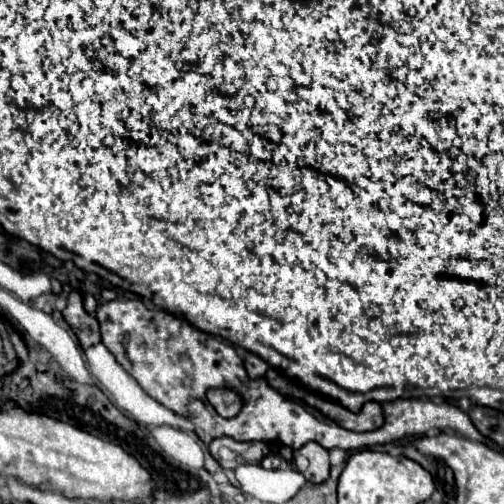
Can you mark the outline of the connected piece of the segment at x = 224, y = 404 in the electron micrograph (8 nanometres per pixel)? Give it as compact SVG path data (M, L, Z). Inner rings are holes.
M210 389L206 399L222 417L234 417L242 407L242 399L230 389Z

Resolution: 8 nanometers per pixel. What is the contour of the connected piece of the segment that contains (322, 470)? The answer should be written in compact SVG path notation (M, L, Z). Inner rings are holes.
M306 443L302 449L298 449L300 455L304 455L310 465L308 469L304 471L304 477L310 481L310 483L324 483L330 475L330 457L328 457L328 451L318 445L318 443Z

